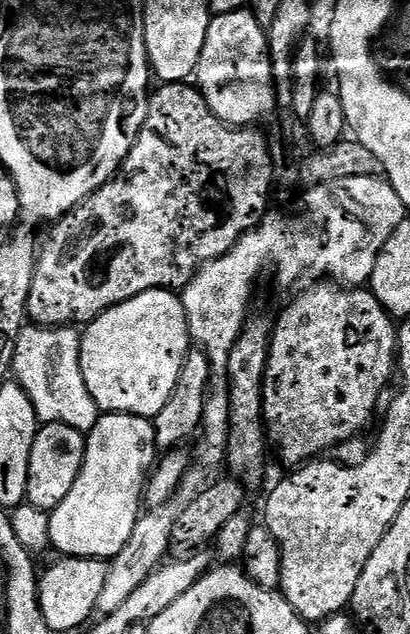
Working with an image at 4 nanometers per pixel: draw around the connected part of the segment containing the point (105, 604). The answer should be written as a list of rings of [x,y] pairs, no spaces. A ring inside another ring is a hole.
[[[192,468],[183,477],[179,492],[173,498],[174,503],[152,508],[147,511],[151,513],[144,512],[140,516],[139,522],[133,527],[133,535],[129,535],[129,543],[121,547],[116,557],[110,558],[105,575],[105,587],[101,587],[101,599],[97,599],[97,610],[100,614],[106,615],[117,611],[117,607],[121,607],[121,603],[125,603],[125,599],[129,599],[129,595],[133,595],[133,591],[137,591],[137,587],[141,587],[141,583],[145,583],[145,579],[149,579],[149,575],[164,564],[171,544],[173,523],[179,517],[180,507],[193,503],[193,499],[197,499],[199,492],[207,488],[208,484],[209,476],[207,477],[206,471]]]

